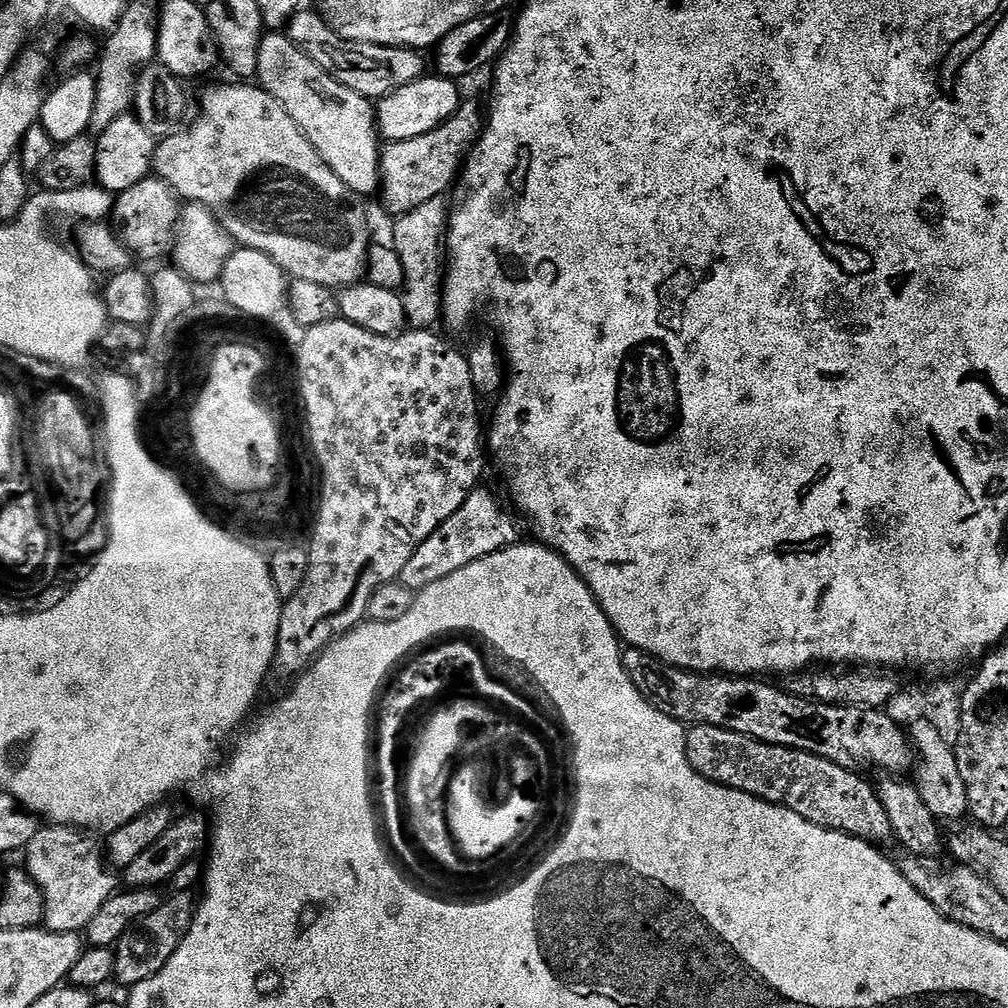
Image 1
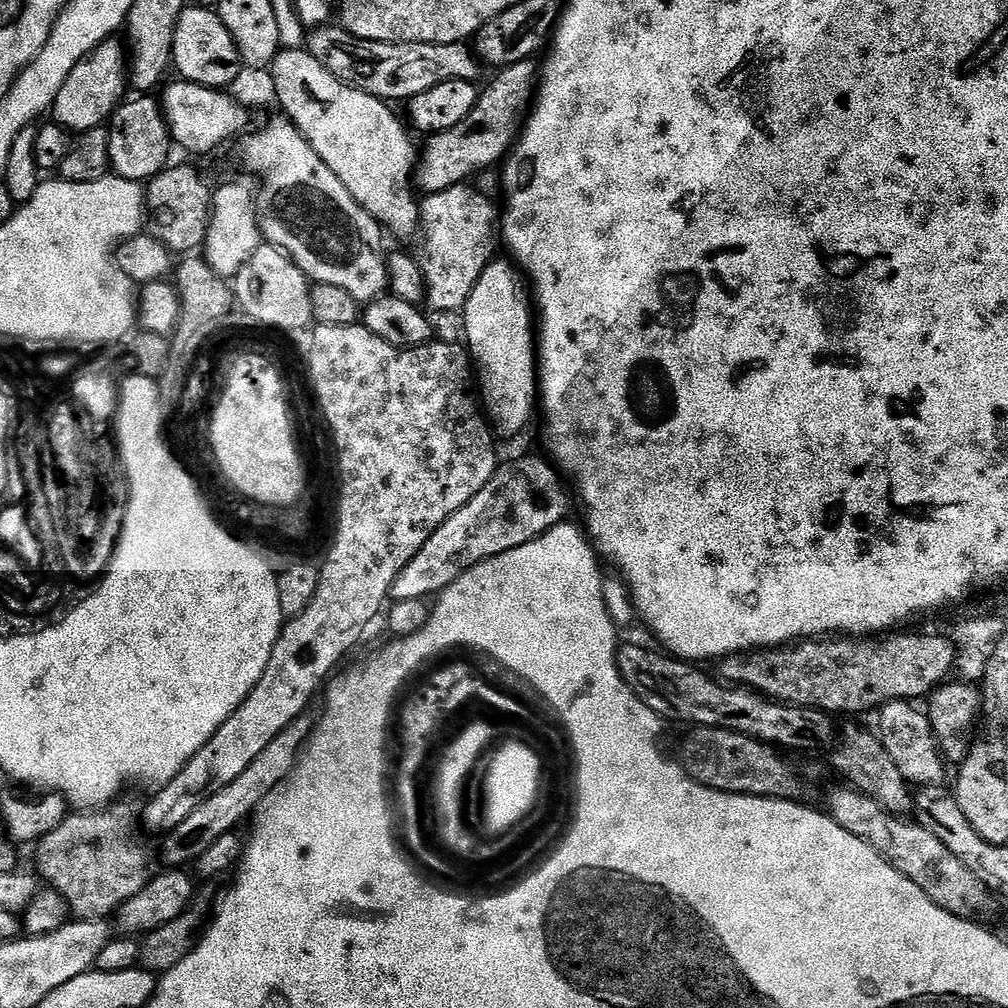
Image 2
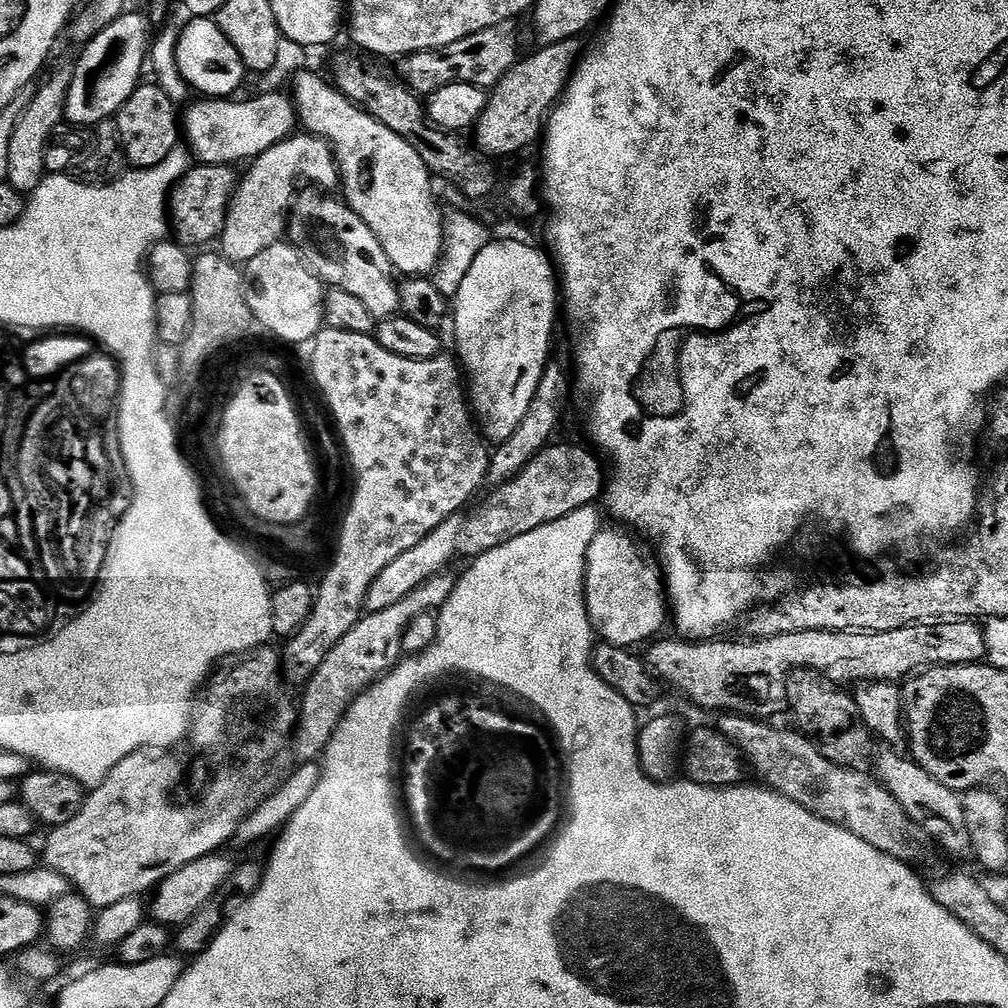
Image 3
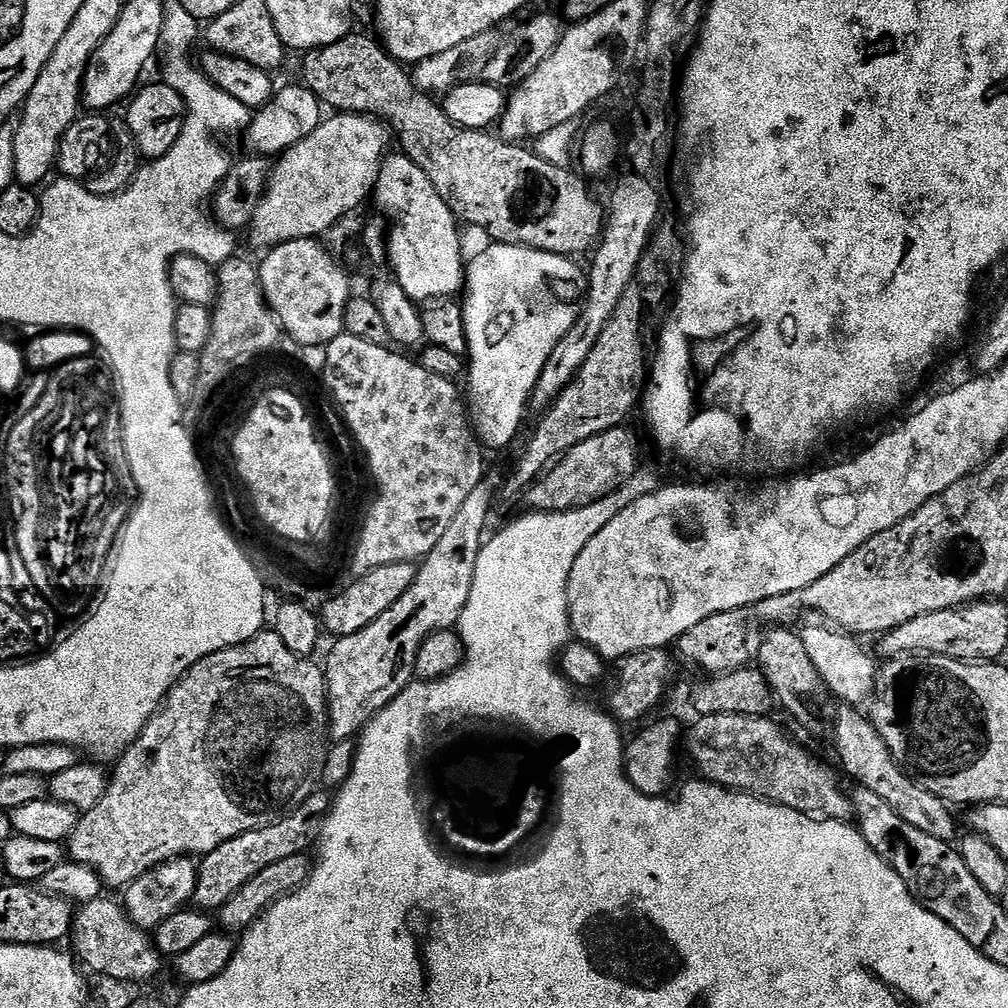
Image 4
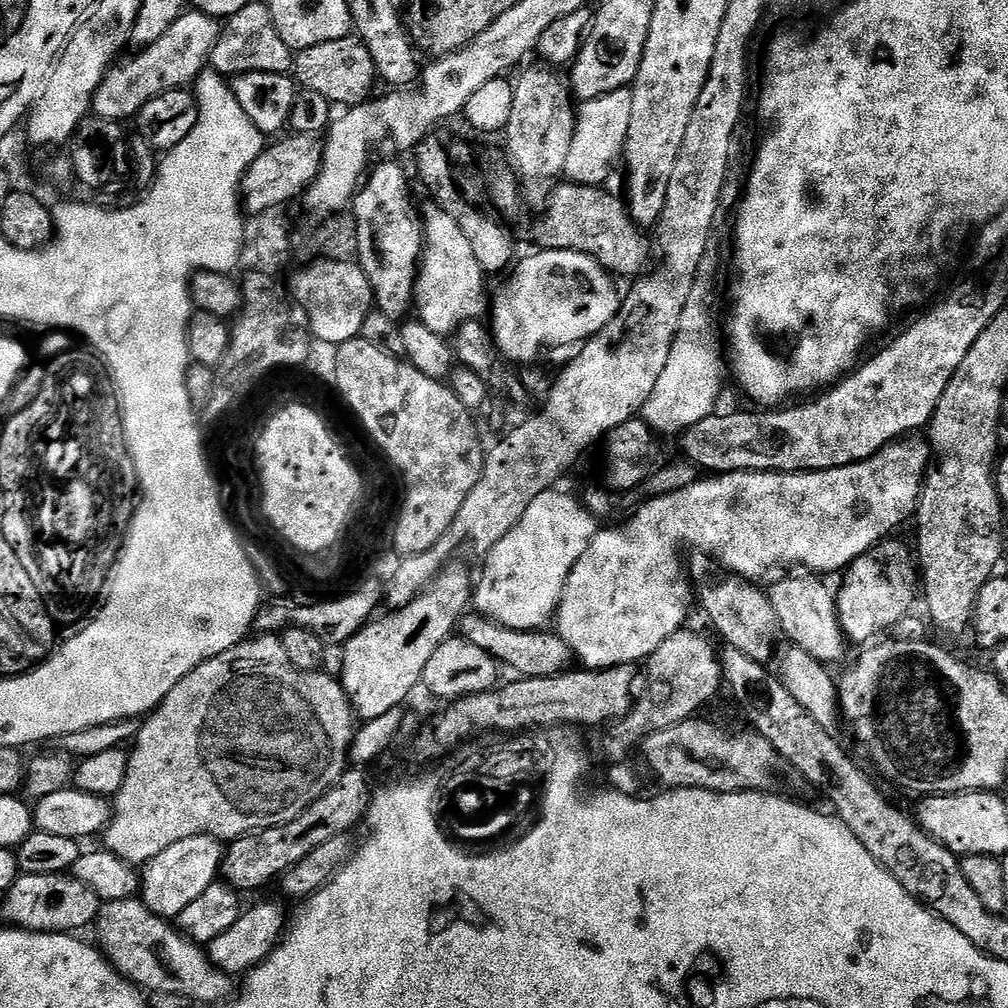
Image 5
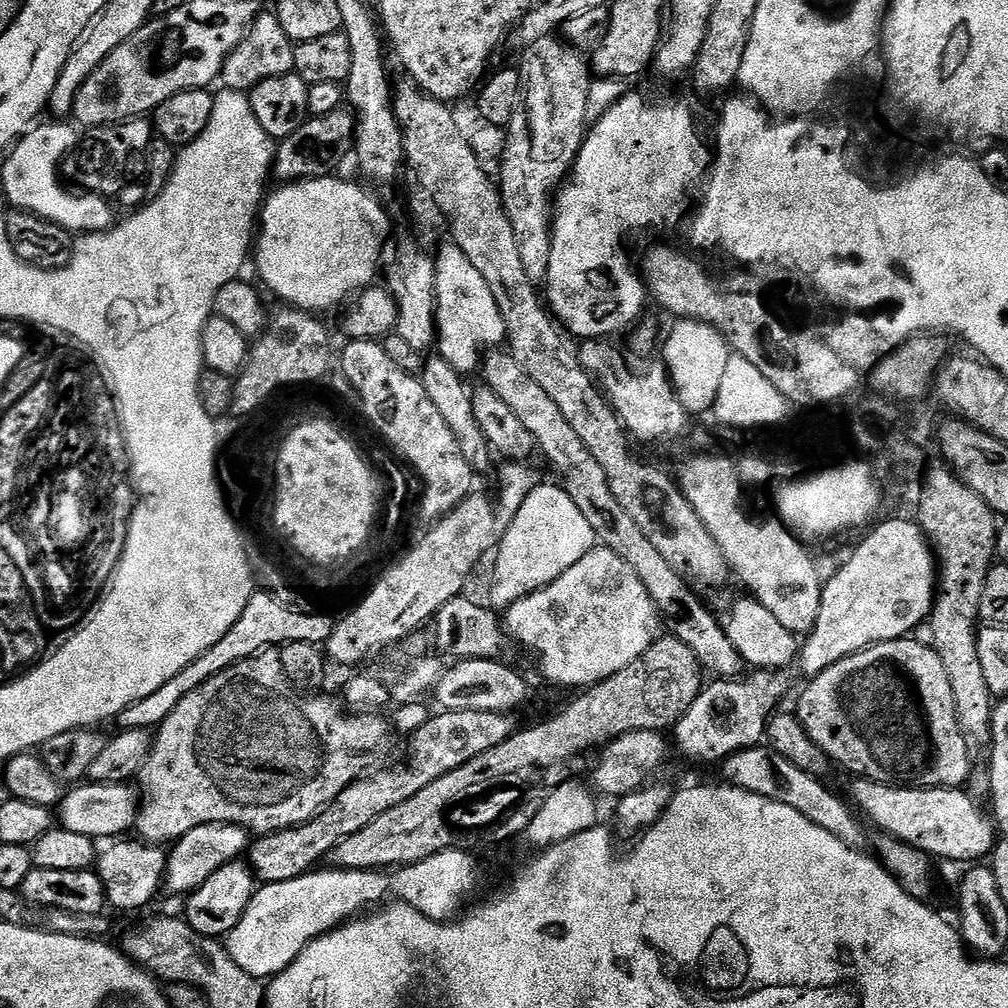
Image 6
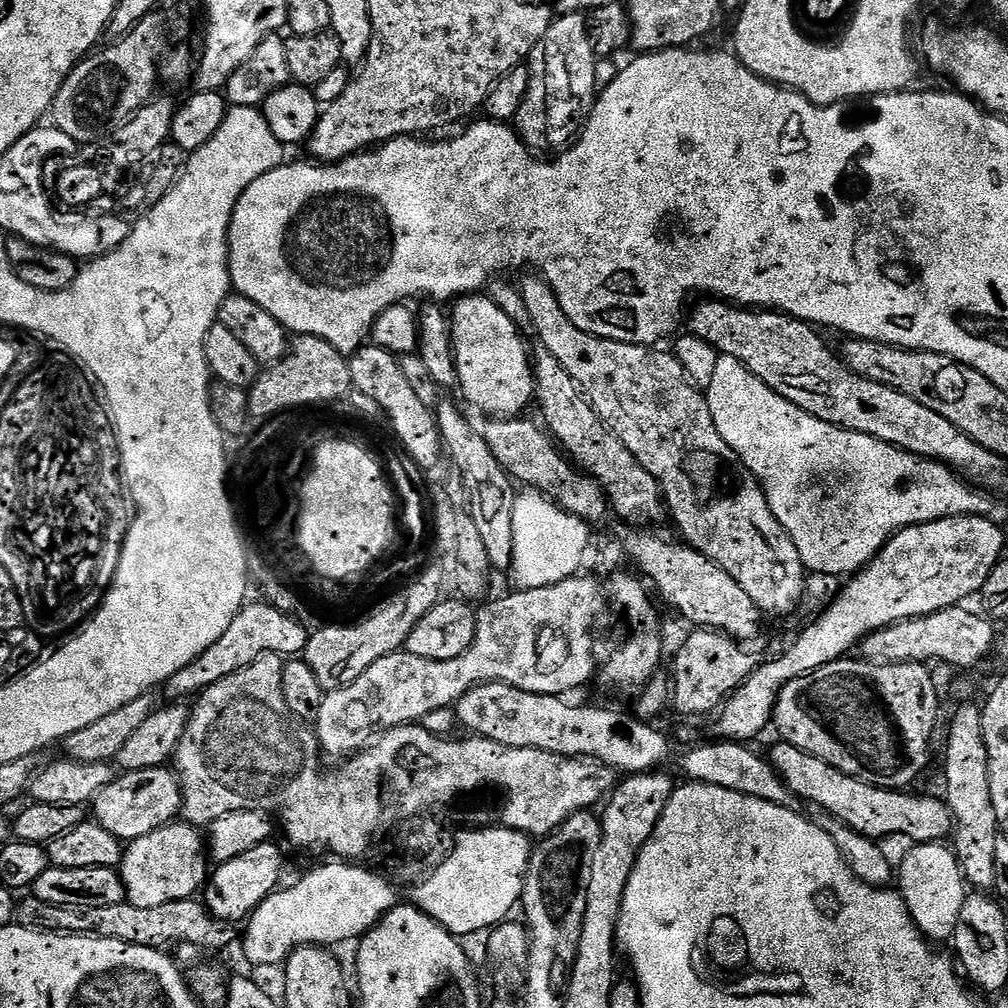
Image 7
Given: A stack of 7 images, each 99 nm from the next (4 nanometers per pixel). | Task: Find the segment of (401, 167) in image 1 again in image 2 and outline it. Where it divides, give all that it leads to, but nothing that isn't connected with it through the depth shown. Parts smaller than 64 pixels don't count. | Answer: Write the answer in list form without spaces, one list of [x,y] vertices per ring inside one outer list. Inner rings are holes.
[[[535,59],[523,60],[509,68],[501,68],[495,73],[496,76],[488,84],[488,89],[481,91],[476,97],[474,110],[445,132],[437,132],[429,135],[424,144],[424,152],[419,153],[414,169],[414,184],[417,189],[421,188],[421,193],[429,194],[438,191],[444,191],[447,188],[456,185],[463,185],[471,181],[471,176],[476,176],[479,172],[484,172],[487,168],[492,168],[501,163],[512,151],[512,146],[516,142],[517,135],[522,127],[522,121],[529,111],[530,105],[534,99],[534,93],[538,83],[538,64]]]

